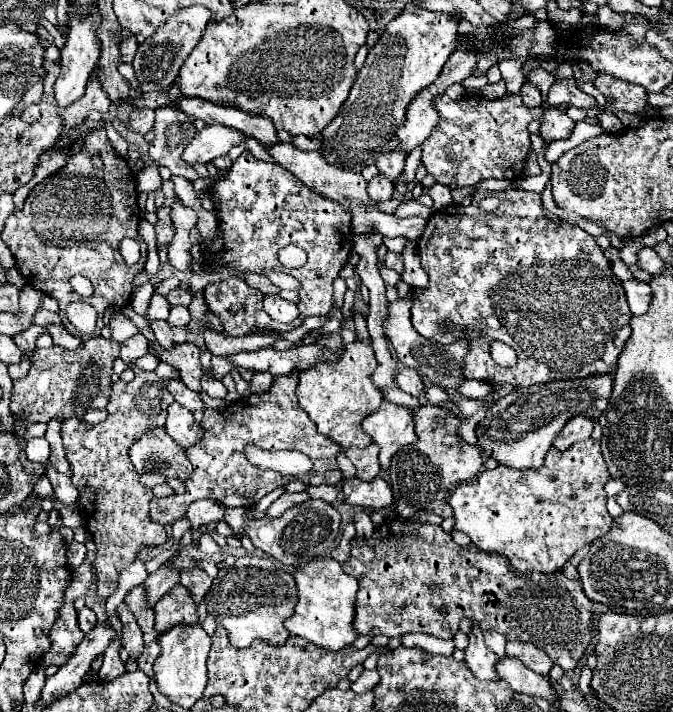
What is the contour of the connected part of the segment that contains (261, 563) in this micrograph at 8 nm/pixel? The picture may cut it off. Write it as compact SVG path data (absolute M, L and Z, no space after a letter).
M244 556L235 561L235 569L227 569L227 573L217 573L217 577L213 579L211 589L205 593L205 603L207 603L207 611L209 615L213 615L217 619L219 625L223 625L229 633L229 641L233 647L243 649L247 645L251 645L251 641L255 639L263 639L271 645L283 645L283 641L287 641L287 629L283 627L283 621L293 613L295 607L295 585L293 585L293 577L291 573L287 573L283 567L277 568L273 565L270 568L271 560L268 558L260 558L257 556Z

